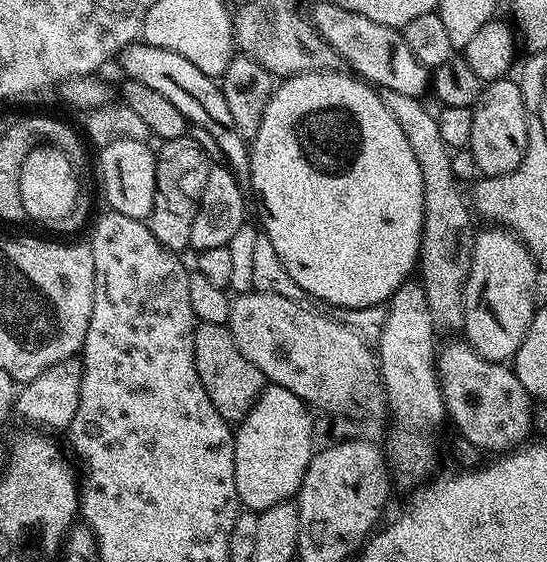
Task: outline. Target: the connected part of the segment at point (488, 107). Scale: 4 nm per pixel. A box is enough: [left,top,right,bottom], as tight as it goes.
[468,76,531,178]

